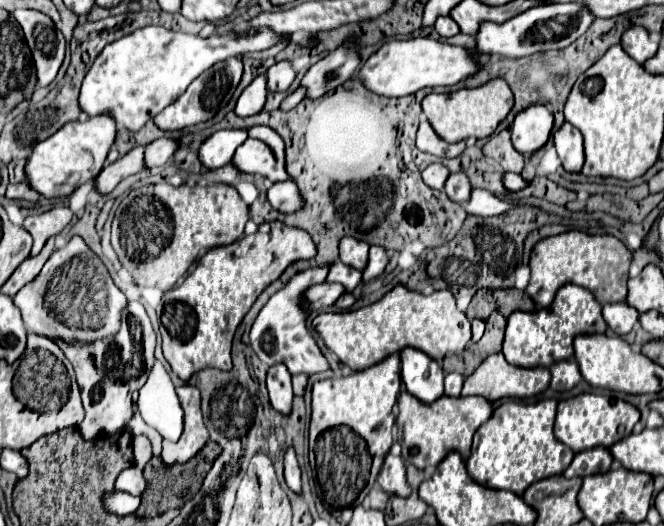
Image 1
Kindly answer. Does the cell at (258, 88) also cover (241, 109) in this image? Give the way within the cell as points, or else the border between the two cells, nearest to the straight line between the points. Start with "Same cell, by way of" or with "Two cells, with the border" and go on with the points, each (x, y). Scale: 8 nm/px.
Same cell, by way of (251, 99)

